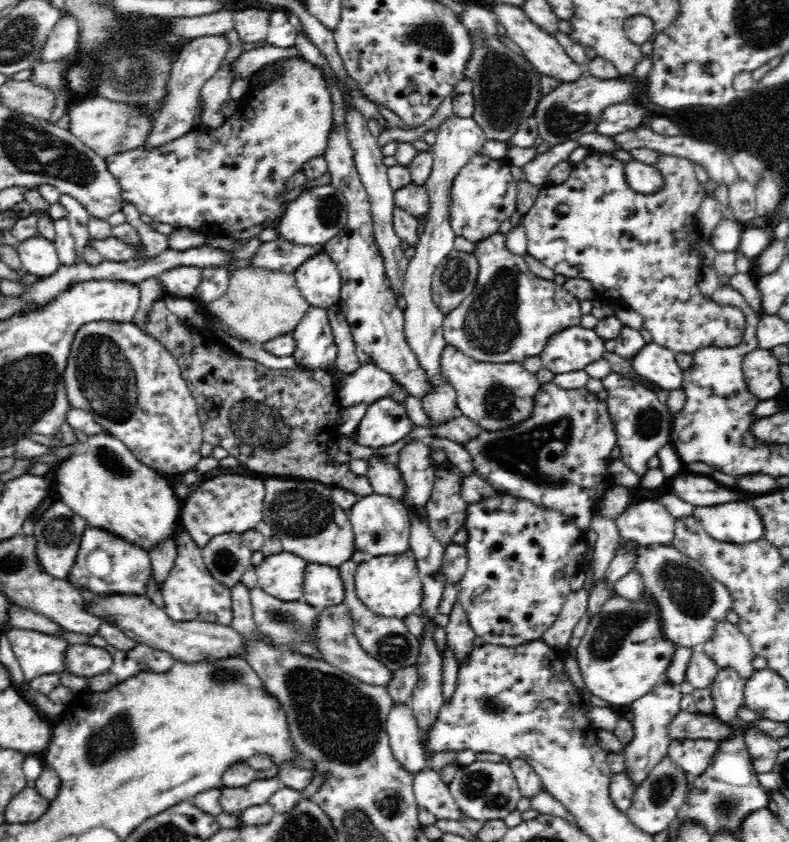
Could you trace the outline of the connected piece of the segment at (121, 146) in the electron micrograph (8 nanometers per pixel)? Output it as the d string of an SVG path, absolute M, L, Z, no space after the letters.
M89 95L80 97L69 106L67 114L70 116L69 132L102 158L140 147L146 141L153 122L152 117L140 113L134 105Z

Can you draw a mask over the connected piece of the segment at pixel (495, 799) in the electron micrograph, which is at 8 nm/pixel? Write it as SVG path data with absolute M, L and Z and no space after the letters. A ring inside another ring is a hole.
M475 761L470 765L459 766L448 788L466 817L485 822L496 818L505 819L512 810L516 810L521 798L514 773L510 765L503 762Z

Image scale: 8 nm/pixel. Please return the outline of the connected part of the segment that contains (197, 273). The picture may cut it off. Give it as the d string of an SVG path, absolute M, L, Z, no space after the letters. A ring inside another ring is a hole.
M175 266L158 278L162 280L170 295L194 298L196 289L203 279L202 269L199 266Z

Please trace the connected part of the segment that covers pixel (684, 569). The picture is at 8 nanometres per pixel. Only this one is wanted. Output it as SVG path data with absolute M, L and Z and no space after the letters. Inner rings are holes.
M640 545L637 550L637 563L635 570L641 574L644 580L643 592L651 596L657 605L662 608L663 633L668 640L671 640L678 647L689 649L701 649L702 644L706 644L715 637L715 628L718 623L727 621L727 615L733 610L733 598L722 582L716 580L705 566L698 561L682 554L678 549L670 546L653 545L648 549Z

